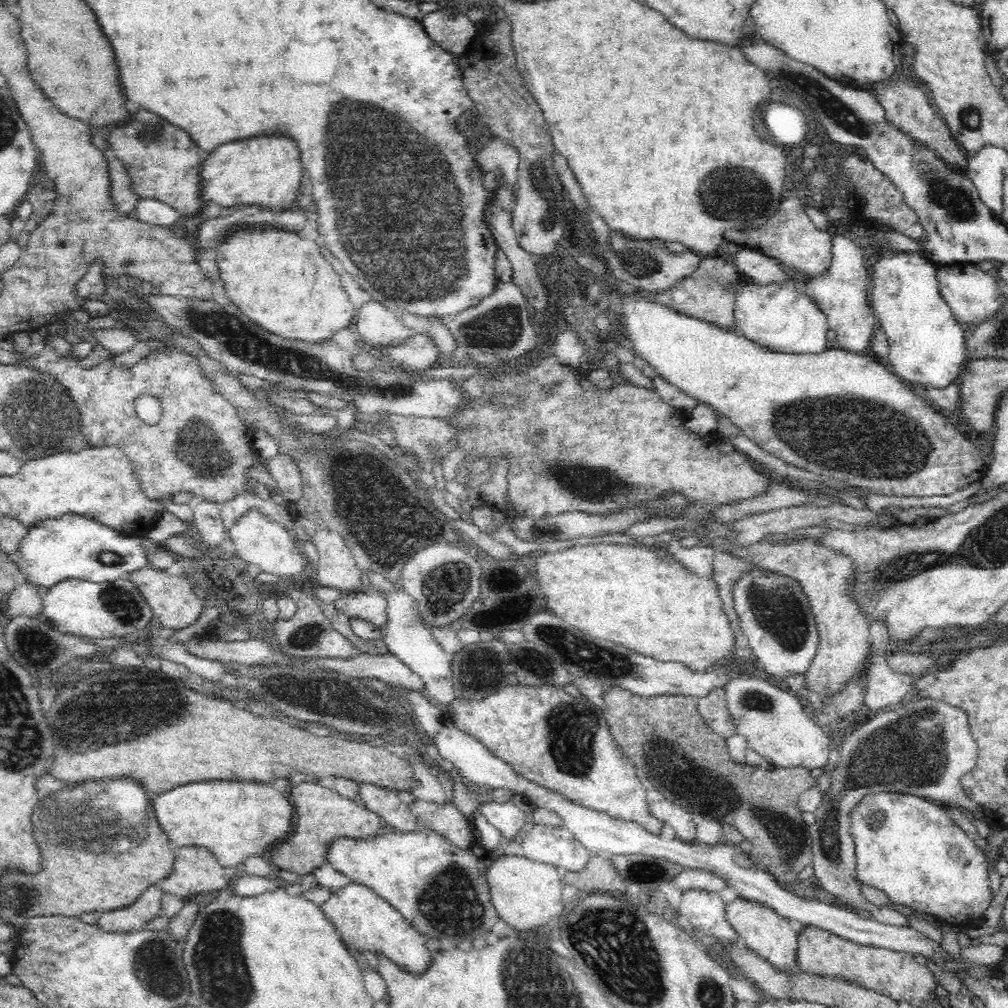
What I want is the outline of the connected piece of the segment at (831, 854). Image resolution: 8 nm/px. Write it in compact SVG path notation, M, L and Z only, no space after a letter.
M921 698L906 706L900 704L896 710L890 710L890 712L883 710L873 713L871 719L859 729L846 736L837 737L840 757L832 770L830 791L822 793L822 804L813 813L817 822L809 827L810 837L812 837L813 862L808 873L816 876L819 888L824 888L832 895L841 896L845 904L859 910L867 910L876 922L908 926L908 919L904 914L888 907L876 906L862 895L862 883L856 878L855 840L850 832L850 814L863 796L890 791L921 796L943 805L956 804L969 817L986 819L980 804L974 803L960 786L962 777L976 766L979 754L978 744L969 726L966 710L952 706L945 700Z

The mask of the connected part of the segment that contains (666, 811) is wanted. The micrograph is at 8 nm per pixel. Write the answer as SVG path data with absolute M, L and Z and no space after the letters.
M662 799L650 802L649 809L658 820L669 824L675 830L676 838L686 843L696 841L697 826L692 820L692 814L683 806L671 800Z

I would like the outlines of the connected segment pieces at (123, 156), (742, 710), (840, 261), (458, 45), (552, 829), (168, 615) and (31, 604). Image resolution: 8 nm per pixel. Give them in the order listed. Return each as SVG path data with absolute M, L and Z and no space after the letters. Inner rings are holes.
M140 110L128 126L116 128L108 144L124 165L132 190L141 199L155 199L168 204L180 216L198 210L201 202L201 168L198 148L185 130L168 124L164 118ZM132 142L132 144L126 144Z
M754 676L730 680L724 688L728 713L735 723L735 733L744 736L752 751L775 767L804 766L813 769L826 766L833 743L831 735L806 714L801 697Z
M845 232L833 237L831 268L824 275L805 281L803 287L813 303L826 315L829 330L838 335L839 348L857 353L868 348L878 323L868 299L867 254L855 244L854 233Z
M441 9L421 15L420 20L427 35L438 46L458 57L469 50L478 34L478 28L465 13L454 15L452 9Z
M535 824L522 839L524 856L534 862L554 866L564 872L580 872L590 860L590 852L562 826Z
M146 566L136 572L129 573L126 578L138 586L140 593L144 595L146 602L152 607L154 616L160 620L164 628L172 628L174 631L182 630L200 618L204 600L198 598L194 593L193 583L179 570L158 570Z
M22 574L18 576L16 586L11 590L7 609L4 612L8 616L8 622L18 616L41 616L43 599L38 595L40 588L41 586L30 584Z

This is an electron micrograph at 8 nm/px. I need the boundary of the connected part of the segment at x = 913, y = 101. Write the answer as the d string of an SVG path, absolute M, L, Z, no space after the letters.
M897 72L896 75L888 76L880 82L870 84L865 90L872 93L882 107L886 109L886 119L890 123L896 125L898 129L904 131L906 135L910 135L914 141L918 141L920 145L924 145L938 153L938 157L956 171L956 173L966 173L969 159L966 154L962 153L962 146L951 135L948 125L939 113L934 112L934 108L928 101L926 95L920 88L912 85L912 81L902 78L902 74Z

